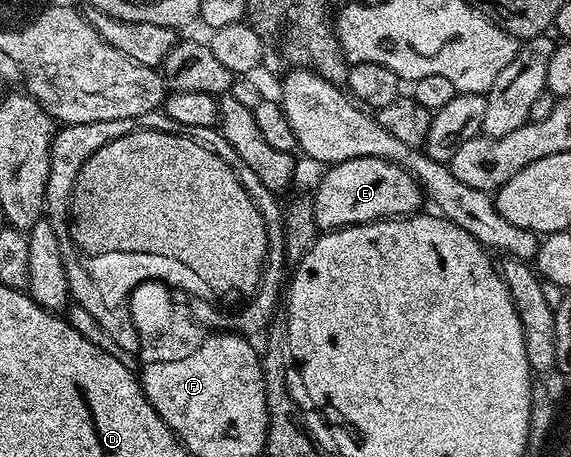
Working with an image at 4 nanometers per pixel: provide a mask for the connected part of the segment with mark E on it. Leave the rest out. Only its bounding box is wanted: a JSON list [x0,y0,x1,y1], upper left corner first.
[313,157,425,229]

